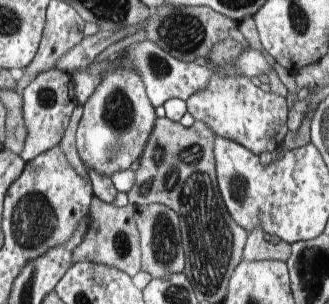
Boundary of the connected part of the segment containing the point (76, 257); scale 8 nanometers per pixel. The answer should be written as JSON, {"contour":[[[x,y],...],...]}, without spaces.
{"contour":[[[93,198],[90,210],[89,230],[85,234],[84,243],[73,250],[73,263],[95,262],[95,264],[117,268],[134,277],[143,267],[140,234],[135,220],[138,207],[131,203],[124,207],[117,207],[100,198]]]}

